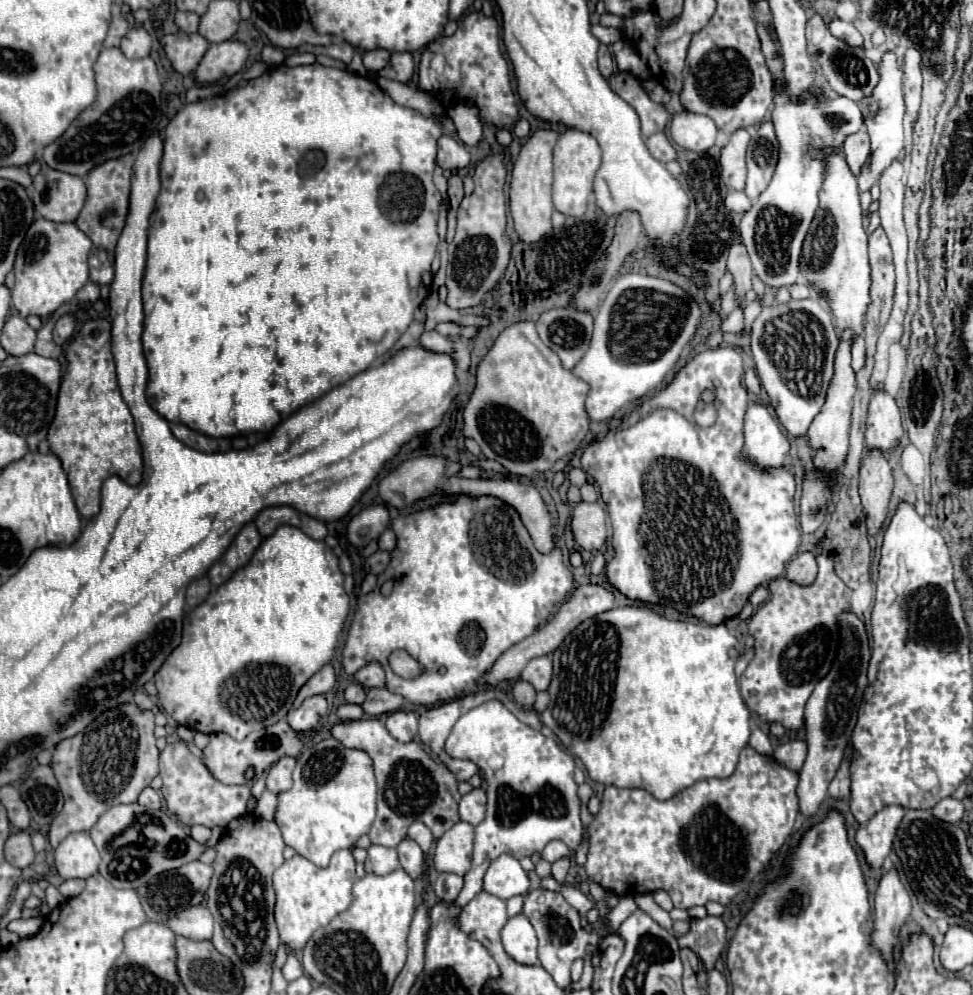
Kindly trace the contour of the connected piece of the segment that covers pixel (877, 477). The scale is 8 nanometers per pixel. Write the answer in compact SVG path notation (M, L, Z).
M865 451L865 459L861 465L861 481L859 481L859 495L863 501L863 511L867 517L867 531L869 535L877 535L887 519L887 507L889 507L889 499L893 493L893 475L891 475L891 467L887 457L879 457L879 453L867 453Z

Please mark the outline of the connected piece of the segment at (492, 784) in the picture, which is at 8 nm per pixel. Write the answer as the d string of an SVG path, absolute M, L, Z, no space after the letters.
M487 701L459 717L455 723L445 751L455 759L469 759L473 761L485 779L487 785L487 817L481 825L475 827L475 849L473 849L473 863L469 873L465 875L465 885L457 897L457 905L467 905L481 889L483 889L483 875L491 861L499 855L509 853L515 859L531 857L533 853L541 853L549 841L563 841L573 853L583 839L583 823L579 819L579 797L577 797L577 783L573 781L575 761L553 737L545 737L541 731L523 725L509 709L505 709L499 701Z

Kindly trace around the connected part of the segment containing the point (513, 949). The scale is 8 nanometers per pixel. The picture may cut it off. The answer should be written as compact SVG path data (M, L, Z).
M517 915L503 927L503 947L521 965L537 965L537 935L525 915Z

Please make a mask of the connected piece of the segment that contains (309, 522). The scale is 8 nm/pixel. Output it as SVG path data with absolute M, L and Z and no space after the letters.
M305 517L305 533L309 533L315 539L325 539L327 529L325 529L325 525L321 521L315 521L311 517Z

